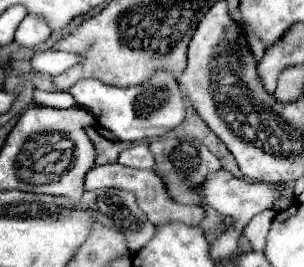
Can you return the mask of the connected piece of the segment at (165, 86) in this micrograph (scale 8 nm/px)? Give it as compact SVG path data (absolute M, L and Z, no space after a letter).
M162 72L162 76L154 74L148 82L140 86L108 86L100 80L80 80L70 88L70 94L76 102L94 114L96 122L110 130L116 138L124 142L148 140L150 132L168 132L182 124L186 118L186 96L178 86L174 74Z

